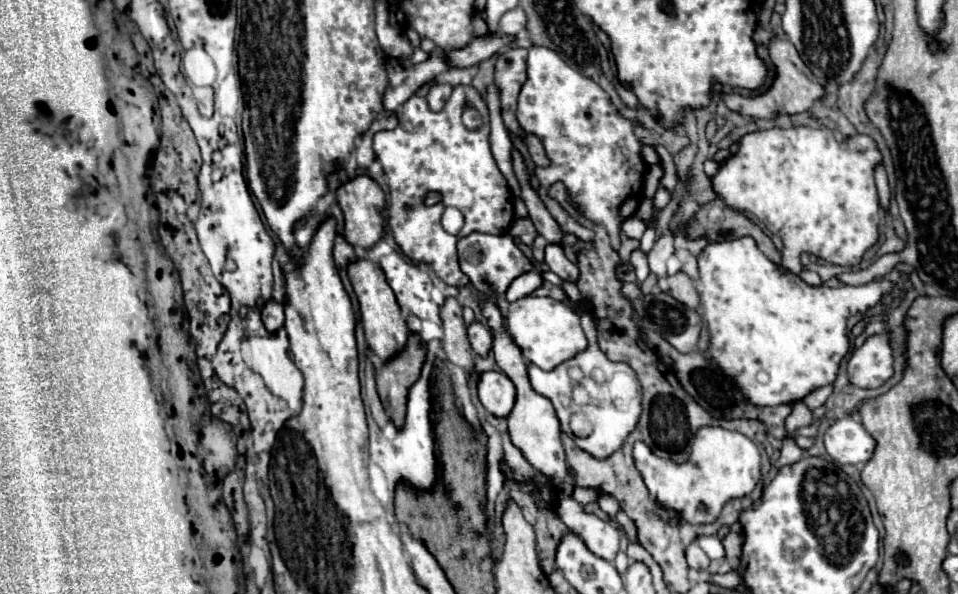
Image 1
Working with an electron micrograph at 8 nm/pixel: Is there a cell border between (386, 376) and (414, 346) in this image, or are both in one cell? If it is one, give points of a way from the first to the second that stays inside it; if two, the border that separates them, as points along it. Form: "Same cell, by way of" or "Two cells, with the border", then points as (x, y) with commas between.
Same cell, by way of (387, 374)

